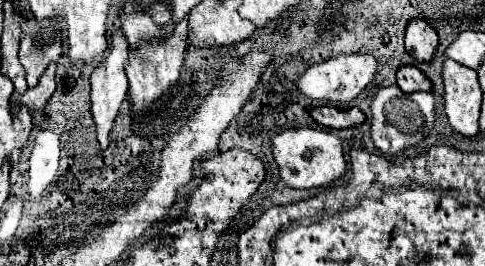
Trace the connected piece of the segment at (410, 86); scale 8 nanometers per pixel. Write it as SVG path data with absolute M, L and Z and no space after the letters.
M401 66L399 68L397 86L405 92L431 92L429 78L415 66Z

